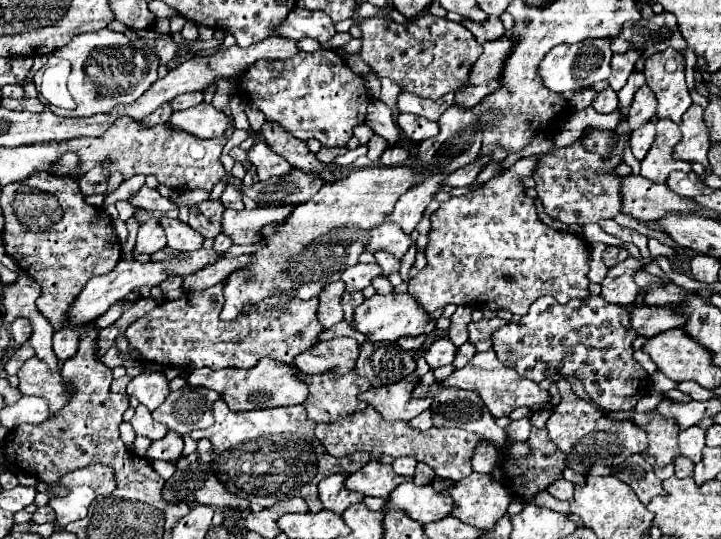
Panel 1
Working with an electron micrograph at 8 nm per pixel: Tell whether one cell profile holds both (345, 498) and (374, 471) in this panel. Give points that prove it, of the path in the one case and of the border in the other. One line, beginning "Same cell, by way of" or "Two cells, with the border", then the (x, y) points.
Two cells, with the border (348, 473), (348, 476), (344, 481), (344, 485), (353, 492), (363, 493), (364, 497)

